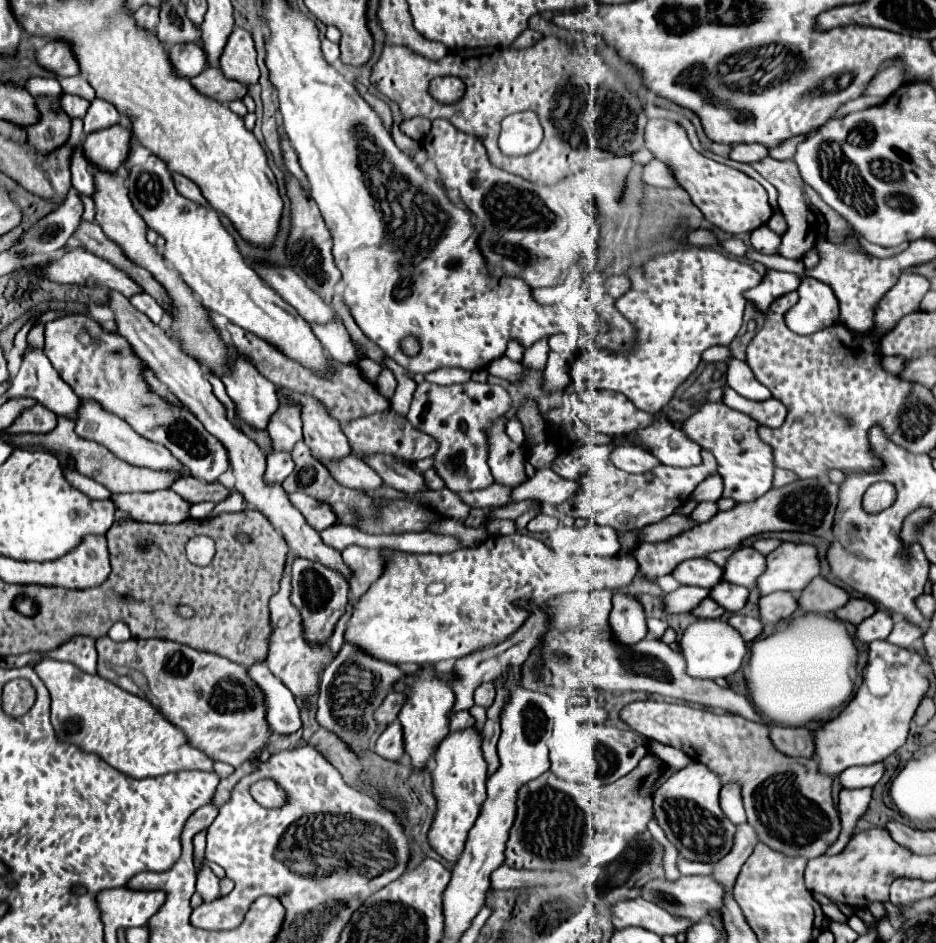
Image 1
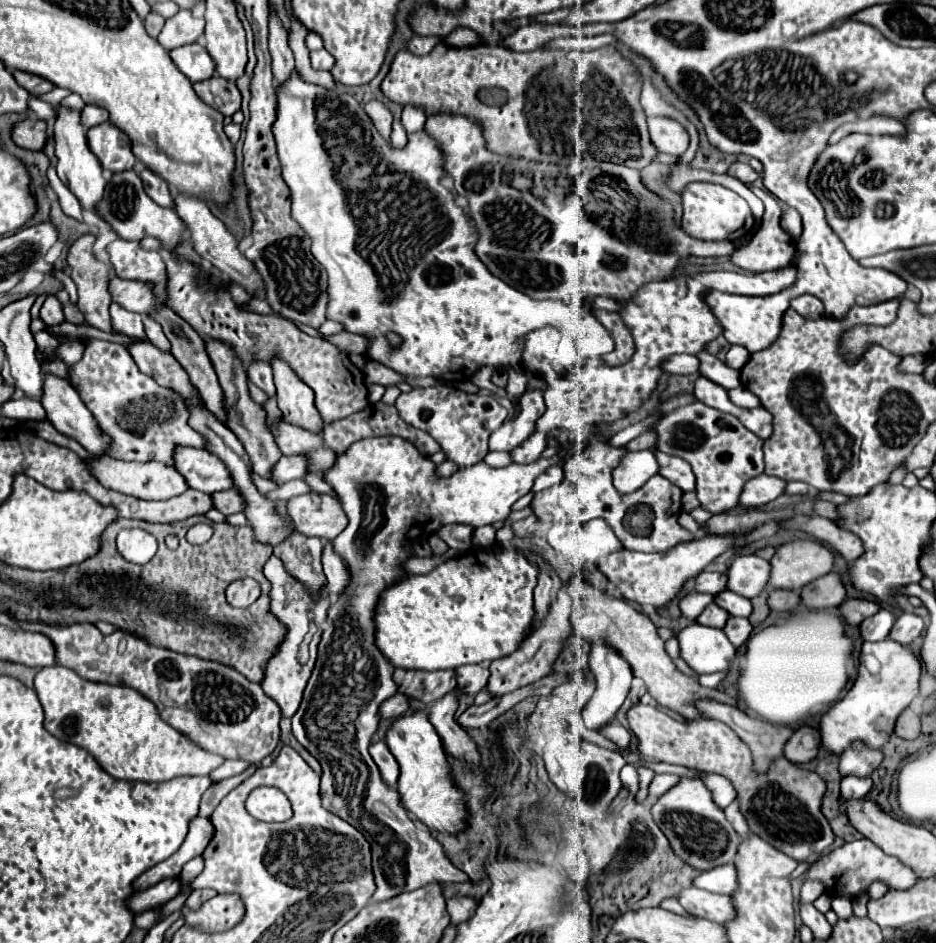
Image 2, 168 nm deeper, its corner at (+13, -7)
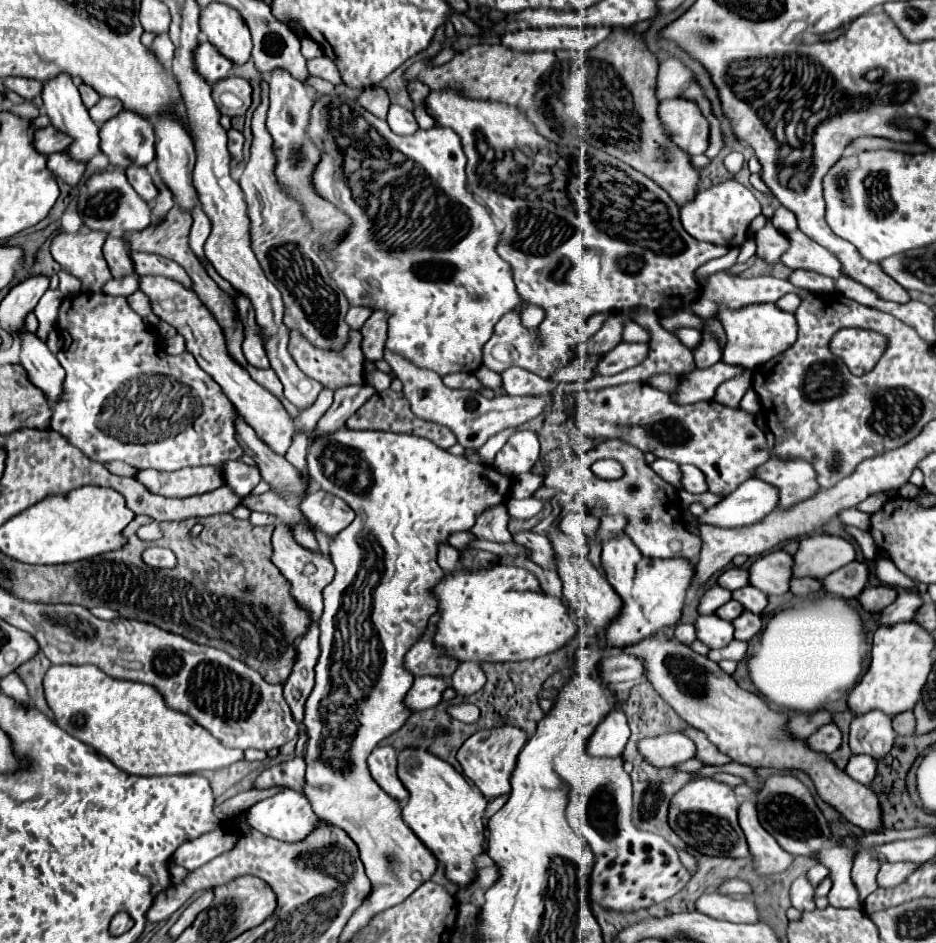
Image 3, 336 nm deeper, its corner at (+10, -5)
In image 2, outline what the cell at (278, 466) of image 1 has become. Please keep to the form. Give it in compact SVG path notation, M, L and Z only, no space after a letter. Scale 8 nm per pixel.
M281 455L279 461L273 465L271 479L275 479L275 483L279 483L279 485L283 485L291 479L301 479L307 473L305 467L307 467L305 457L299 457L299 455L285 457L285 455Z

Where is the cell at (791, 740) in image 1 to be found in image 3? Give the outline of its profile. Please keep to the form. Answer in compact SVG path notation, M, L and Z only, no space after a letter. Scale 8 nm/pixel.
M834 723L832 725L824 725L812 737L808 737L808 745L814 751L824 751L824 753L830 755L842 745L842 731Z

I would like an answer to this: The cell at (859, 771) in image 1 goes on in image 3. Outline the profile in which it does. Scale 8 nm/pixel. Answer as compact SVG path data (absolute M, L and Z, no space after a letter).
M868 711L852 719L850 725L850 749L856 755L870 755L882 759L888 755L894 743L894 729L890 717L880 711Z

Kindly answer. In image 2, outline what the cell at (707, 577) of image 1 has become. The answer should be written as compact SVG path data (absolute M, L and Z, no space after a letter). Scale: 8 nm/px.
M703 571L703 573L699 573L695 577L695 591L699 591L699 593L717 595L725 587L727 587L727 575L725 573L709 573L709 571Z

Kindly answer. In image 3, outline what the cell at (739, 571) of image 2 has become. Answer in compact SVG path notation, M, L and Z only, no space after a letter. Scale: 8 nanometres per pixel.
M776 549L750 567L750 585L756 585L768 595L784 595L790 589L792 565L792 555Z

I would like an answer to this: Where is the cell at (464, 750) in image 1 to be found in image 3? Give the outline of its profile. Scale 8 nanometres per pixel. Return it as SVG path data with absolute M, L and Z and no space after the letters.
M462 661L452 675L452 687L462 697L472 695L474 691L482 689L484 683L486 683L486 675L478 661Z

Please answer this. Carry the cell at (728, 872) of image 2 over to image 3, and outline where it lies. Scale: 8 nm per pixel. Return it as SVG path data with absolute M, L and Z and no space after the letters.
M728 879L728 881L724 881L718 887L718 893L724 893L724 895L728 895L728 893L740 893L740 895L746 895L746 897L754 895L752 887L746 881L742 881L742 879Z

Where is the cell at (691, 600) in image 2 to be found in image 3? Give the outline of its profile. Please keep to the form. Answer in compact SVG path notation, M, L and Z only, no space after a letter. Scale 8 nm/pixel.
M716 585L716 587L712 587L712 589L708 589L708 591L704 593L698 611L700 611L700 615L712 615L712 613L716 613L716 609L718 609L720 605L728 603L730 599L732 599L732 591Z

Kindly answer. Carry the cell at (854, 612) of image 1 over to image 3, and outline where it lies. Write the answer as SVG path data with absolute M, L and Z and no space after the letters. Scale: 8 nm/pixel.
M880 585L880 587L866 587L858 599L860 599L860 603L862 603L862 607L866 611L880 613L896 597L898 597L898 591L896 589L888 589L888 585Z

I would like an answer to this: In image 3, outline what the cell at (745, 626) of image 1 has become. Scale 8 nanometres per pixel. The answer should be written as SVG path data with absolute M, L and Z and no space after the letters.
M744 611L736 621L732 621L732 625L736 627L736 633L734 633L736 639L740 639L740 641L750 641L750 639L760 631L762 621L760 621L758 615Z

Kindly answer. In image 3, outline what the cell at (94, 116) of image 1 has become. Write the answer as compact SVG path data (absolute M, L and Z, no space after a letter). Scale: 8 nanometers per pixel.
M102 97L88 113L92 117L92 121L102 127L108 119L112 119L114 115L118 115L122 111L122 101L120 99L110 99L110 97Z

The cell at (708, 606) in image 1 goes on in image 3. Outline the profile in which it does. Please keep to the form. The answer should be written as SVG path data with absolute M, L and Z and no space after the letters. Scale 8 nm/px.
M728 601L726 605L722 605L718 611L716 611L716 615L718 617L722 617L722 619L726 619L726 621L734 621L736 617L740 617L742 615L742 611L744 611L744 607L738 603L738 601Z

